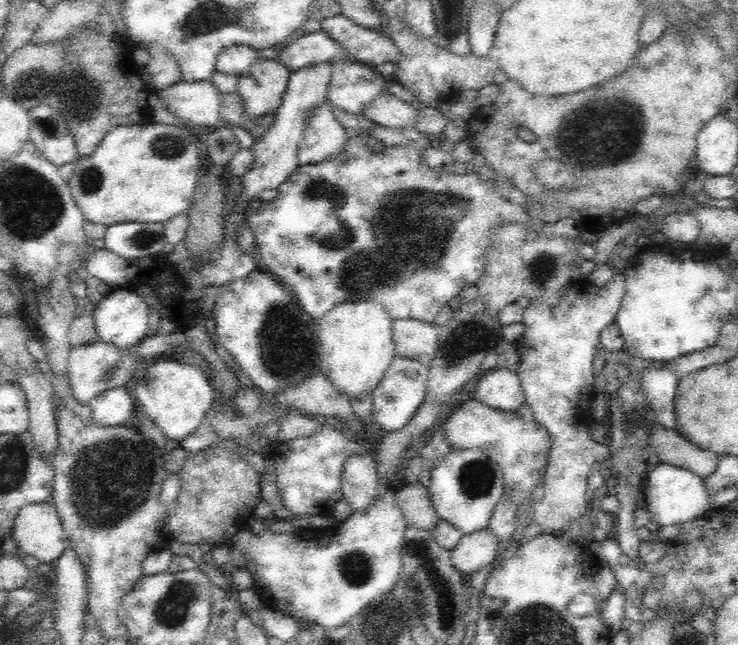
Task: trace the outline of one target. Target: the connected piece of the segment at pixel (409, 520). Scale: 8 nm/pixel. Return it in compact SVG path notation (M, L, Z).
M420 482L406 484L395 494L395 503L402 513L406 526L432 530L441 518L437 515L430 493Z

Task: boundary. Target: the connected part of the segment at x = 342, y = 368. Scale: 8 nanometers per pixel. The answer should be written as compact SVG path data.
M358 300L358 303L338 304L318 321L320 372L332 386L348 397L369 396L382 383L392 360L396 358L393 343L393 321L377 302Z

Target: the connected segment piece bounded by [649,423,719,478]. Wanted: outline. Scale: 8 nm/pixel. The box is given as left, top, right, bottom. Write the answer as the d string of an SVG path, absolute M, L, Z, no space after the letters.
M656 423L649 442L664 464L685 468L702 478L716 470L719 456L692 446L676 429L668 429Z

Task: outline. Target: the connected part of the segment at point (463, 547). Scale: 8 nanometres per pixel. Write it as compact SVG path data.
M487 526L473 534L464 535L451 550L452 566L463 574L486 572L494 565L499 546L500 541Z

